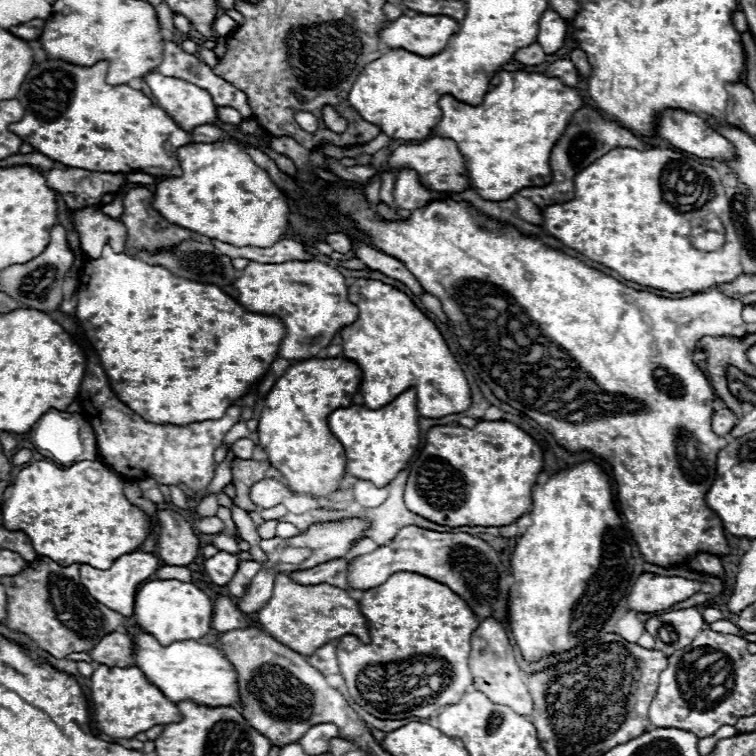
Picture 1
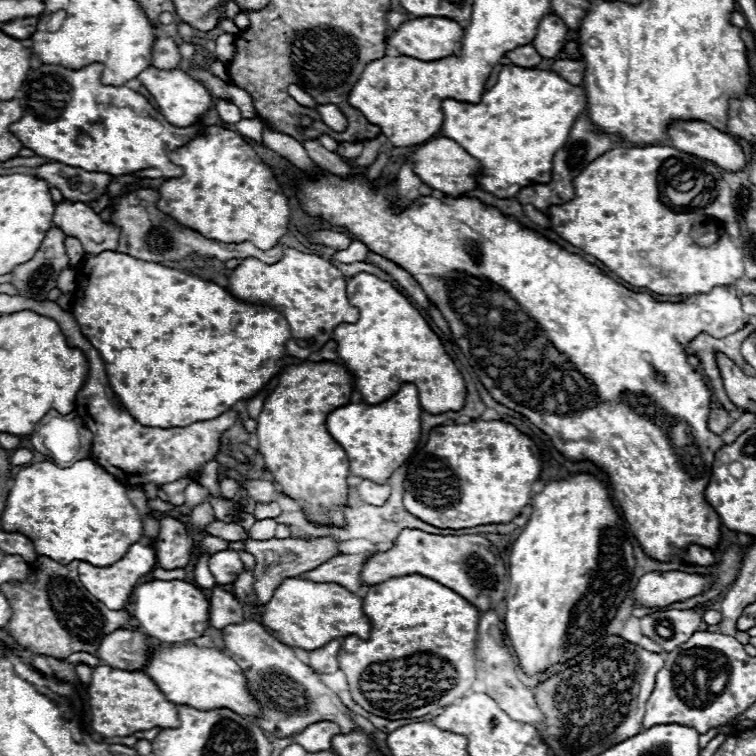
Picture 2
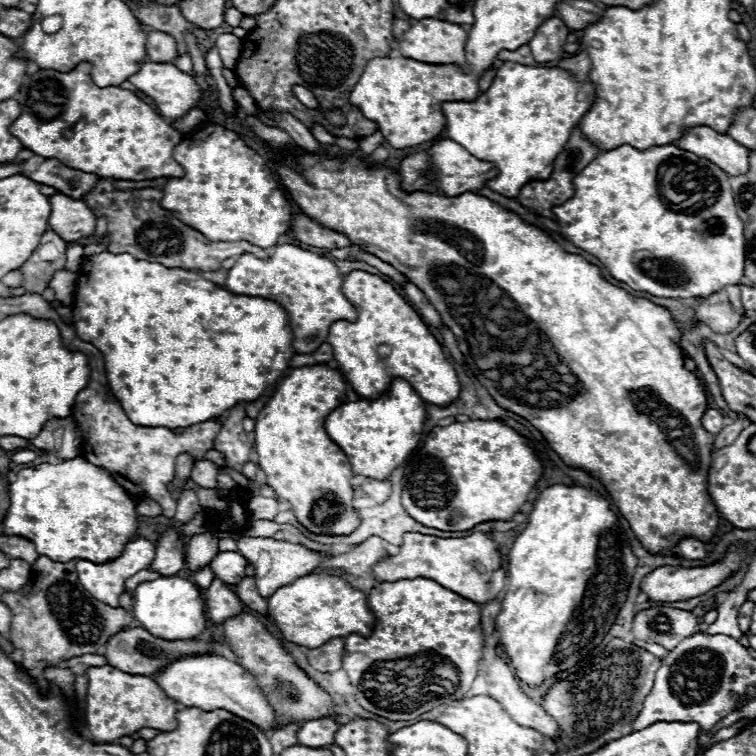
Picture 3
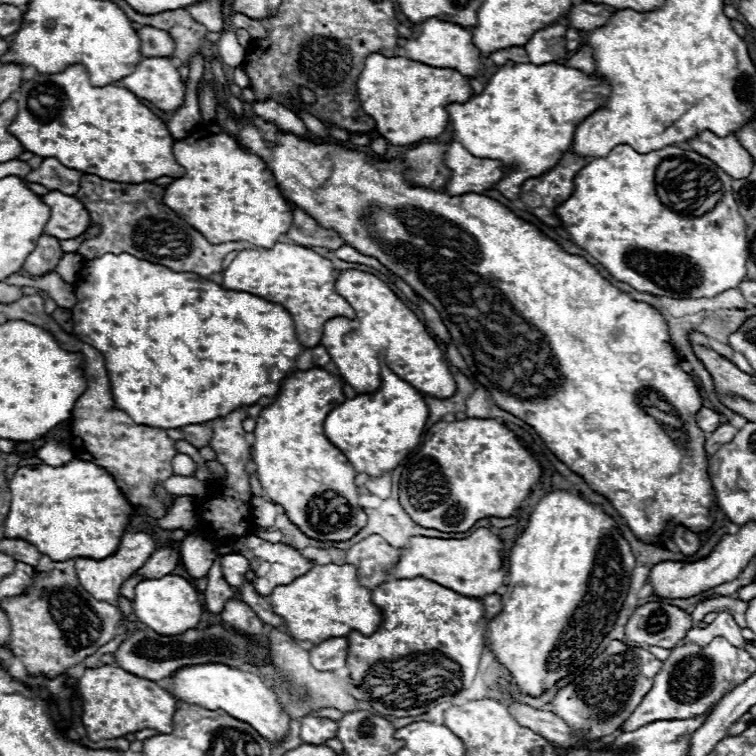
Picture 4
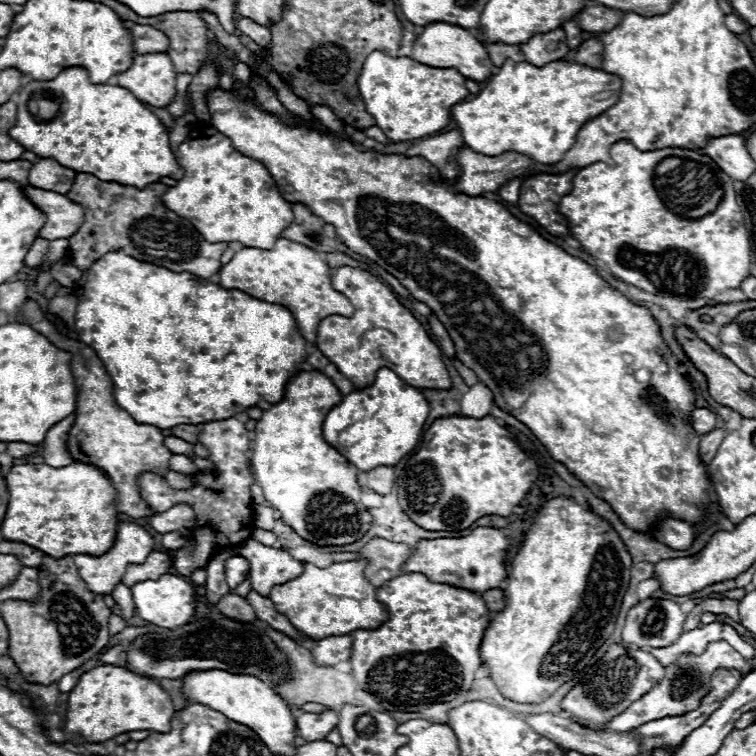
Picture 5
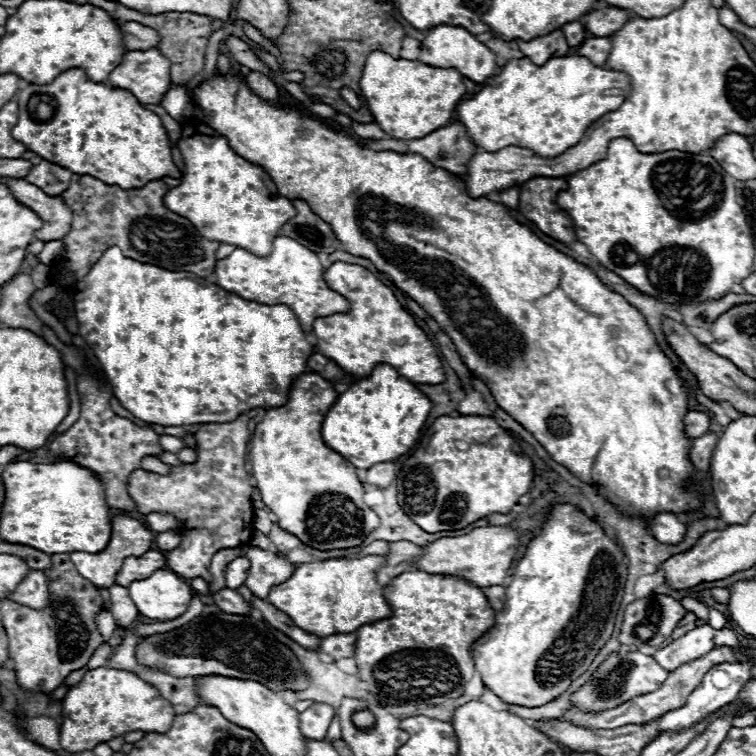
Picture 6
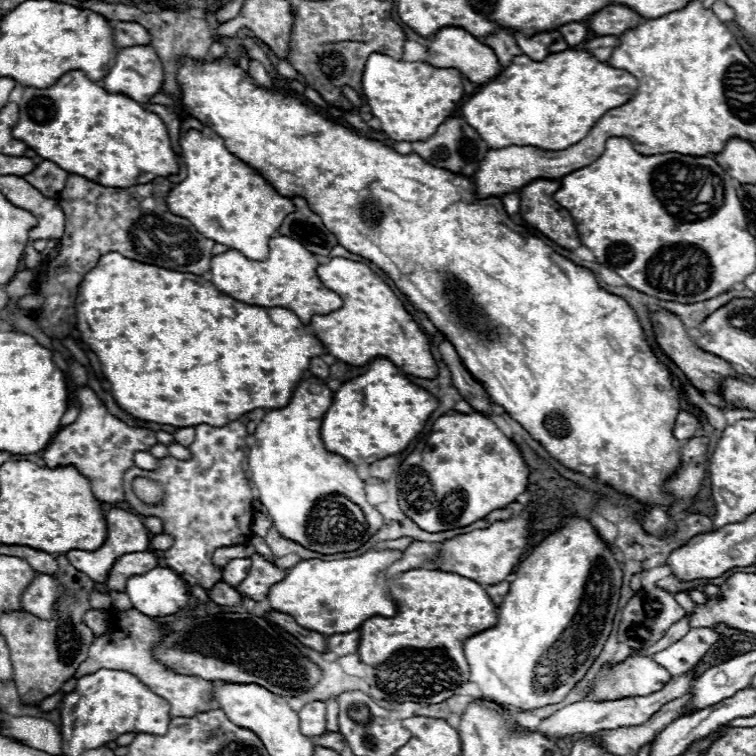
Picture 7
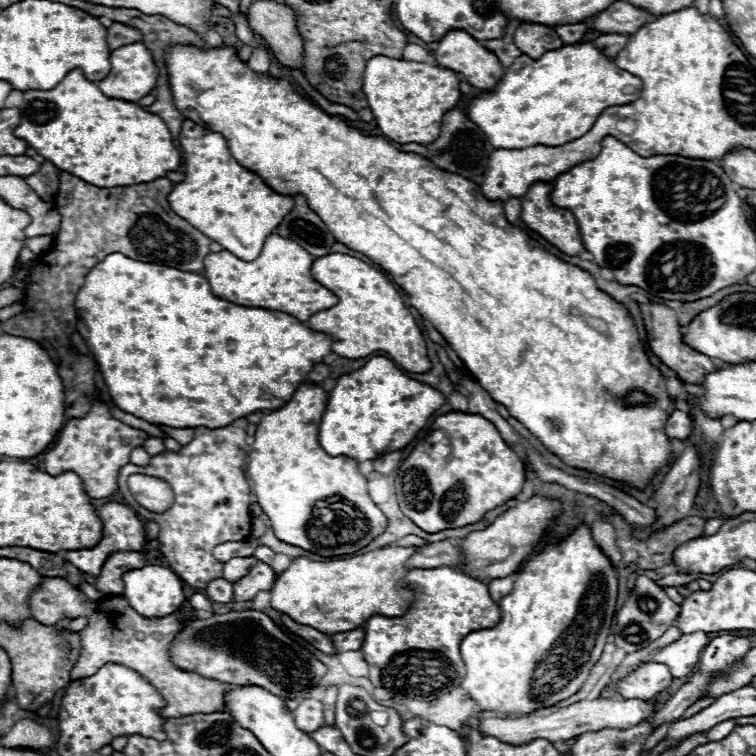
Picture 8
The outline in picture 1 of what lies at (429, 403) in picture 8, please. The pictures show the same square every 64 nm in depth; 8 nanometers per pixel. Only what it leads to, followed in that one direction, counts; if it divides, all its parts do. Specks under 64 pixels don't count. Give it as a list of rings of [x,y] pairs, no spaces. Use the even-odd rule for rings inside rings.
[[[410,388],[380,410],[370,410],[364,406],[338,408],[328,416],[328,426],[344,446],[346,474],[352,474],[358,480],[368,480],[374,486],[382,488],[408,466],[420,444],[416,392]]]

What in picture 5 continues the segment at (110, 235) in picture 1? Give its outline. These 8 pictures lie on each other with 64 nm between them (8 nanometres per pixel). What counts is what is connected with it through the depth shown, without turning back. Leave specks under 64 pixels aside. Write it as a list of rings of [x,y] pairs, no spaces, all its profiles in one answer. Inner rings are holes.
[[[24,186],[22,190],[46,214],[46,226],[38,232],[40,238],[70,238],[80,228],[80,222],[84,222],[84,210],[80,210],[80,206],[76,206],[76,202],[68,200],[64,194]]]

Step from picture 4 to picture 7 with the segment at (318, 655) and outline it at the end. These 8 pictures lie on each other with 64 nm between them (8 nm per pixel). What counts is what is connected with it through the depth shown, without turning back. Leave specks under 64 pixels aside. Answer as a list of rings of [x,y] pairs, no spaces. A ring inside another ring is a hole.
[[[348,632],[348,634],[332,634],[326,638],[328,642],[328,652],[334,652],[336,656],[346,656],[358,650],[358,642],[360,642],[360,632]]]

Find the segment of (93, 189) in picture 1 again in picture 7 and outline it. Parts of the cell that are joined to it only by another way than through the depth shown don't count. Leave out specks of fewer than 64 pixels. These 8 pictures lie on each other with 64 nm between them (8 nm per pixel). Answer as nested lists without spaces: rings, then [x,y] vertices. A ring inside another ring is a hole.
[[[44,160],[30,174],[24,176],[24,180],[36,186],[46,198],[58,198],[60,190],[64,190],[66,186],[66,178],[68,178],[68,172],[50,160]]]

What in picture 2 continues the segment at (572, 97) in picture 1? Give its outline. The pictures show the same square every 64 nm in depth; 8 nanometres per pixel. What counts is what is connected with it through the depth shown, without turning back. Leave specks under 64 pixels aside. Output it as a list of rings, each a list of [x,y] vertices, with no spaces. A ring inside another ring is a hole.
[[[504,66],[500,70],[498,82],[488,92],[484,92],[478,104],[458,102],[452,98],[442,100],[444,122],[440,126],[440,134],[458,142],[472,158],[480,162],[482,170],[478,172],[478,186],[484,192],[496,198],[510,198],[518,194],[518,190],[524,186],[550,182],[552,158],[556,150],[566,142],[576,116],[586,108],[584,92],[568,92],[568,90],[574,90],[574,86],[554,72],[520,68],[520,66]]]

